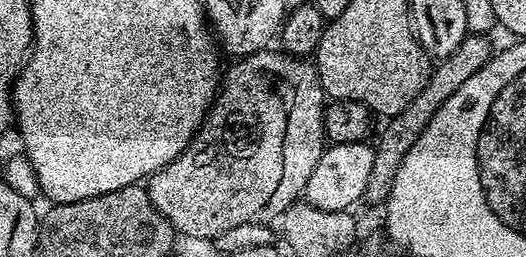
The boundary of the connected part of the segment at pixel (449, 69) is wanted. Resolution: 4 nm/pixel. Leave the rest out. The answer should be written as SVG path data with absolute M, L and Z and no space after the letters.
M467 34L465 41L457 47L453 54L437 64L421 93L411 101L405 110L387 122L389 124L385 127L374 147L372 172L371 176L368 177L368 185L365 186L363 195L365 202L368 201L372 205L381 206L390 198L396 173L412 145L419 139L420 133L432 121L432 117L436 115L441 105L444 105L445 101L448 101L449 97L452 97L453 93L468 81L468 78L474 76L492 58L492 50L490 51L488 40L490 39L486 35Z

